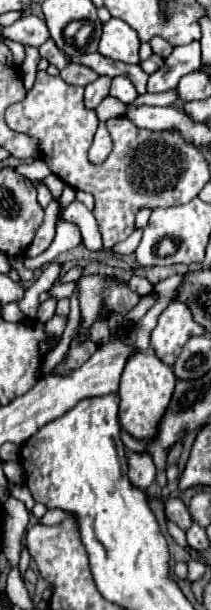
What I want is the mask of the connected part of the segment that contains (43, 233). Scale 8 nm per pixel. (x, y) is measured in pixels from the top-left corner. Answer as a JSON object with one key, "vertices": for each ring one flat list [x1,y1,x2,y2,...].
{"vertices":[[52,199,50,205,46,207,46,217,44,217,44,223,40,225,34,241,30,243,30,247,26,249,26,257,36,257,40,253,44,253,52,239,54,239,54,225,56,225,56,217,58,217,58,199]]}

